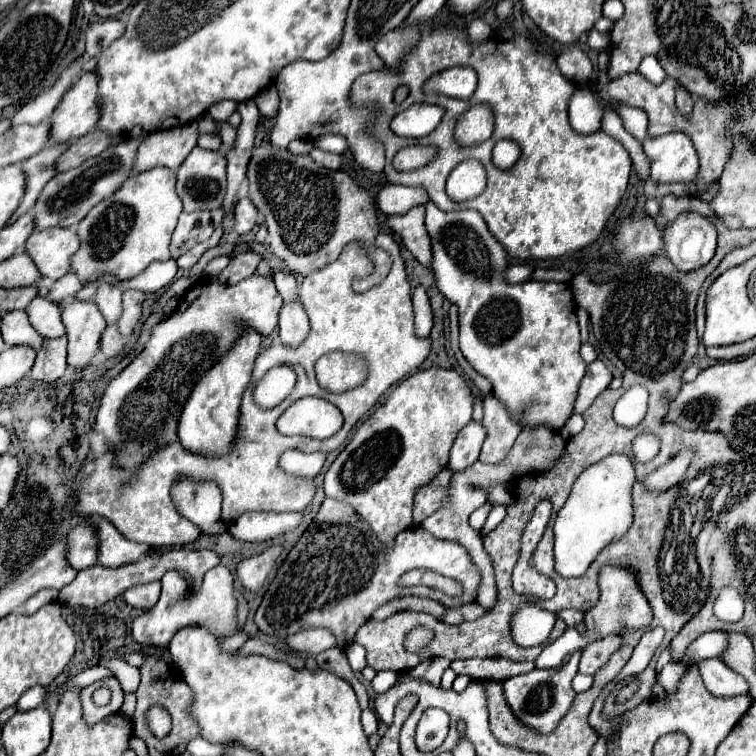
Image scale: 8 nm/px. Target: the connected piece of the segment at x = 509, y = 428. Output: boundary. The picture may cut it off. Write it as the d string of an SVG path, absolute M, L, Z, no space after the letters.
M484 398L484 428L486 428L486 440L482 444L480 460L484 464L500 464L508 456L516 436L520 434L520 426L510 420L510 414L506 414L506 408L494 398Z

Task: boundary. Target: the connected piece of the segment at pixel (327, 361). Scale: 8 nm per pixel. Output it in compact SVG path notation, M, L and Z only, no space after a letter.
M326 354L316 362L316 378L328 392L344 392L366 378L366 364L356 354Z

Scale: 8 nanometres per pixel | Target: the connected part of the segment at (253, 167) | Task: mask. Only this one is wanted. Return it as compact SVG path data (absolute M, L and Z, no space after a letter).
M258 126L252 160L248 164L250 200L258 212L264 214L268 228L270 250L286 262L292 272L308 276L310 272L324 268L338 260L340 252L350 242L362 242L370 262L372 274L358 278L352 288L364 292L380 282L382 272L390 268L390 256L384 250L374 248L374 236L378 234L378 216L372 196L358 188L358 184L340 170L326 170L308 156L294 156L288 150L274 150L266 138L266 130Z

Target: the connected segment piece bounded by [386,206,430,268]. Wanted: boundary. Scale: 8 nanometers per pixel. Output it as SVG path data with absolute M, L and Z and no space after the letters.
M424 206L410 208L406 214L396 214L386 220L386 226L402 240L412 256L430 268L430 236L424 228Z

